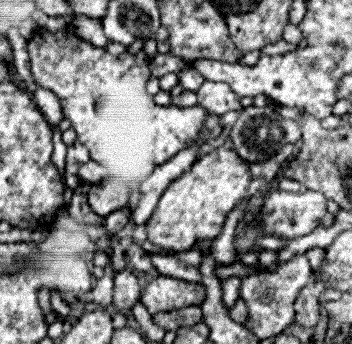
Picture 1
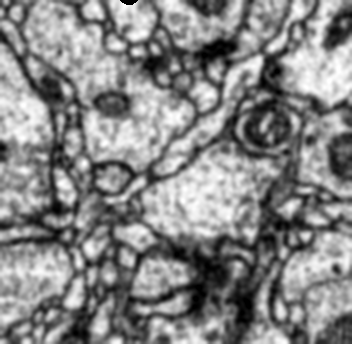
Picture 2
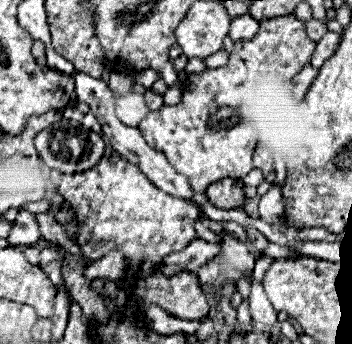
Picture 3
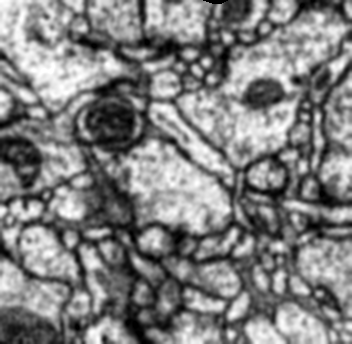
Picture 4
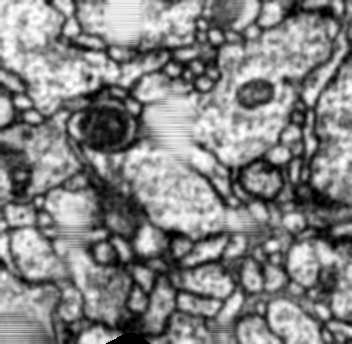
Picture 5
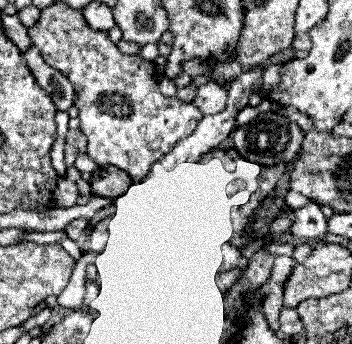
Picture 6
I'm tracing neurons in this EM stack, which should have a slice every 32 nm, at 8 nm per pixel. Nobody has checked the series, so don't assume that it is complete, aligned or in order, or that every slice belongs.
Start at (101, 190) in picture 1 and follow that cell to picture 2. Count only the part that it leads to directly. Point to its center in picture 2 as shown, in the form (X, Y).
(110, 179)

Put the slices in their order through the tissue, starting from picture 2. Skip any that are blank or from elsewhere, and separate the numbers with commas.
2, 3, 6, 4, 5, 1

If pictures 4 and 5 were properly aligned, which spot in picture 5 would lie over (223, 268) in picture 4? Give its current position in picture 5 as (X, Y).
(215, 270)

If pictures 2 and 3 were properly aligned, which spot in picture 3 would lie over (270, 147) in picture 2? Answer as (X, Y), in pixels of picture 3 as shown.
(65, 163)

